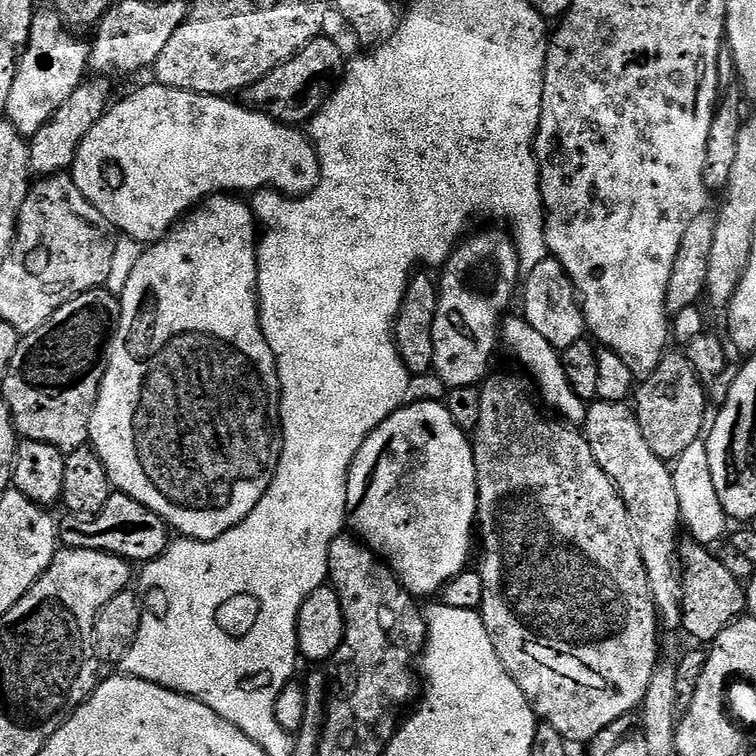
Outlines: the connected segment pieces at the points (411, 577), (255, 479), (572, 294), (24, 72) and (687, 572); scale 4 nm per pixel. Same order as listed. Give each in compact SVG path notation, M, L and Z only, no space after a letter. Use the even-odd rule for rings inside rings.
M420 400L417 404L405 403L399 410L387 416L386 419L362 442L358 454L352 460L352 466L348 469L348 506L350 509L350 528L363 543L367 544L389 568L395 572L406 591L411 592L417 598L432 596L441 591L444 585L465 571L468 560L468 551L474 544L474 525L476 524L476 467L474 466L474 454L469 433L463 432L458 426L454 426L454 418L444 408L443 403L432 400Z
M217 194L208 197L202 204L197 204L192 209L190 215L183 222L177 223L176 227L168 233L164 239L145 247L141 251L138 258L138 266L134 266L134 271L130 273L130 282L126 282L126 286L118 294L120 301L120 315L116 321L116 327L112 334L112 339L108 342L108 354L104 365L104 377L102 378L102 386L100 393L96 399L96 405L92 411L92 417L88 423L88 439L90 446L98 454L98 458L102 462L102 466L106 468L106 474L110 478L113 489L122 494L126 494L130 498L134 498L134 502L142 502L142 506L146 506L150 510L154 510L154 514L158 514L164 519L169 529L176 528L181 537L190 540L213 540L222 534L226 534L226 530L230 530L234 526L238 526L238 522L242 522L246 518L246 514L250 514L250 510L254 510L254 506L258 506L258 502L266 494L266 490L270 486L273 474L276 473L276 467L280 461L280 450L282 447L282 433L280 430L280 379L278 378L278 370L276 369L276 359L270 350L270 346L266 342L266 338L262 334L262 326L260 325L260 302L256 295L256 245L258 243L258 221L249 205L244 204L243 199L237 198L232 194Z
M554 258L538 262L534 270L526 273L522 280L522 296L524 292L524 309L522 315L550 346L563 350L574 346L574 342L585 339L586 325L584 309L580 306L580 297L576 294L576 287L566 270Z
M43 11L33 15L28 45L20 54L14 86L10 86L10 102L6 113L6 119L26 138L34 135L52 117L54 110L58 110L58 106L62 106L62 102L74 94L77 86L84 83L89 71L89 41L71 36L76 34L69 31L56 12Z
M691 538L680 541L680 567L684 577L682 586L682 618L680 619L683 631L689 632L696 640L715 642L718 634L726 630L734 621L745 615L748 606L748 593L745 585L726 566L722 566L719 555L712 556L705 545L699 544Z

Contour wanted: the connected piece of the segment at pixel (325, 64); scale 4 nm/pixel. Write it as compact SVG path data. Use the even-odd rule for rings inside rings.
M321 34L302 50L298 50L294 58L282 62L274 70L270 70L270 74L266 74L257 84L247 89L247 103L255 111L264 112L271 120L281 124L307 125L328 99L328 93L343 73L345 63L346 55L344 56L343 50L328 37L328 34Z

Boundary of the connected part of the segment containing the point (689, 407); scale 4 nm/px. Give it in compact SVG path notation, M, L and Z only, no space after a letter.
M675 350L664 355L656 369L639 381L634 392L635 400L634 411L640 423L642 438L650 442L650 450L654 450L658 458L665 462L675 462L692 442L701 439L706 428L706 388L694 366L690 366L687 355L680 353L679 356Z

